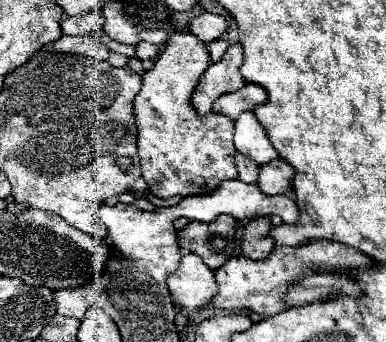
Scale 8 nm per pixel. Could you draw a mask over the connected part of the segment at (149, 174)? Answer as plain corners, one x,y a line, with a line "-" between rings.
180,30
174,32
172,38
166,42
166,46
156,58
154,68
144,74
142,90
138,92
134,102
134,116
138,124
138,158
140,158
142,178
146,180
148,190
156,198
208,194
216,190
220,182
238,178
238,170
234,162
236,150
232,144
234,122
224,116
200,116
192,108
192,92
196,90
200,76
206,72
208,66
210,66
210,56
204,42
196,40
190,32

